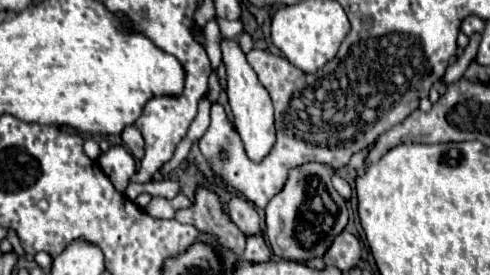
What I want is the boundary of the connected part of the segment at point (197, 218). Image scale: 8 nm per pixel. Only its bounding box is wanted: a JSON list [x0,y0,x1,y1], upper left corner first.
[174,188,246,256]

